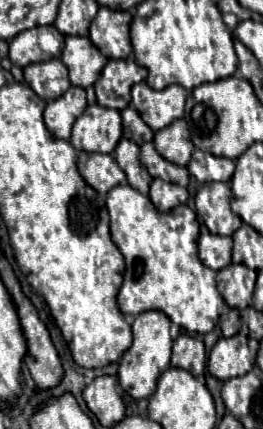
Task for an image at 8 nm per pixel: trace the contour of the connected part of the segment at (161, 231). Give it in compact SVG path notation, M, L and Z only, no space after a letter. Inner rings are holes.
M130 184L110 190L106 208L110 212L112 242L126 260L124 282L118 292L120 310L134 316L160 310L186 332L210 332L224 310L224 302L216 288L216 272L198 258L200 224L196 214L188 206L158 212L150 198L138 194Z

